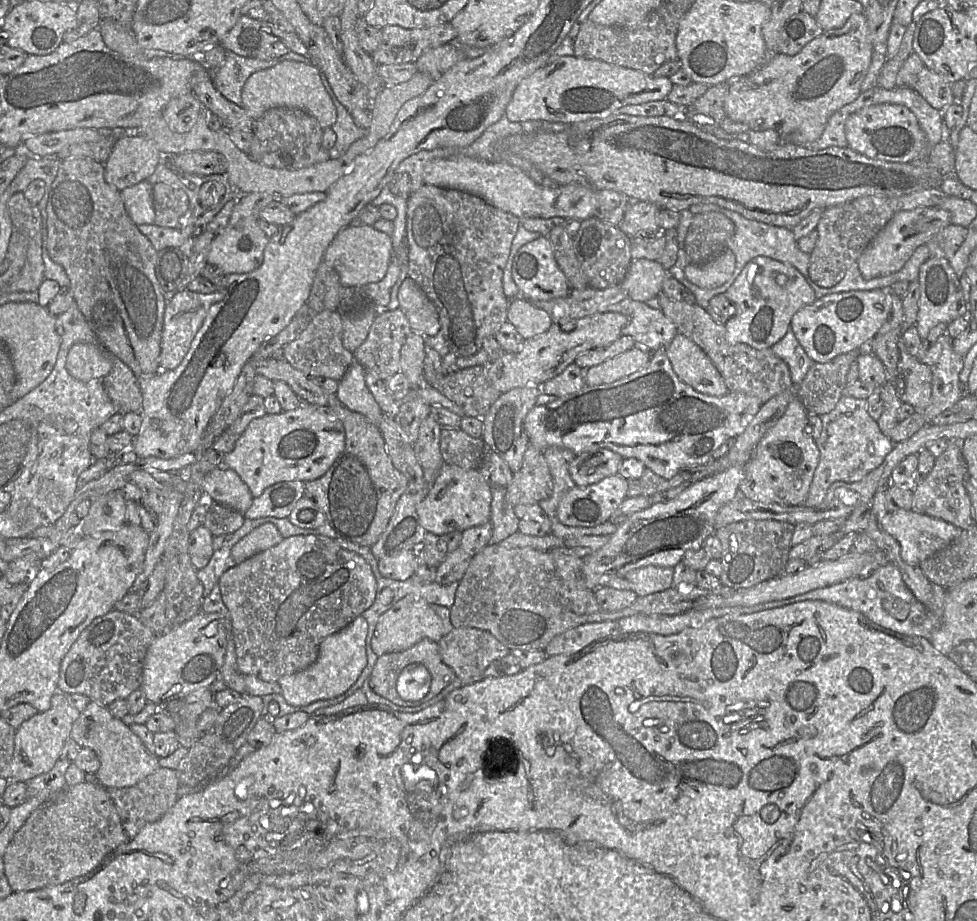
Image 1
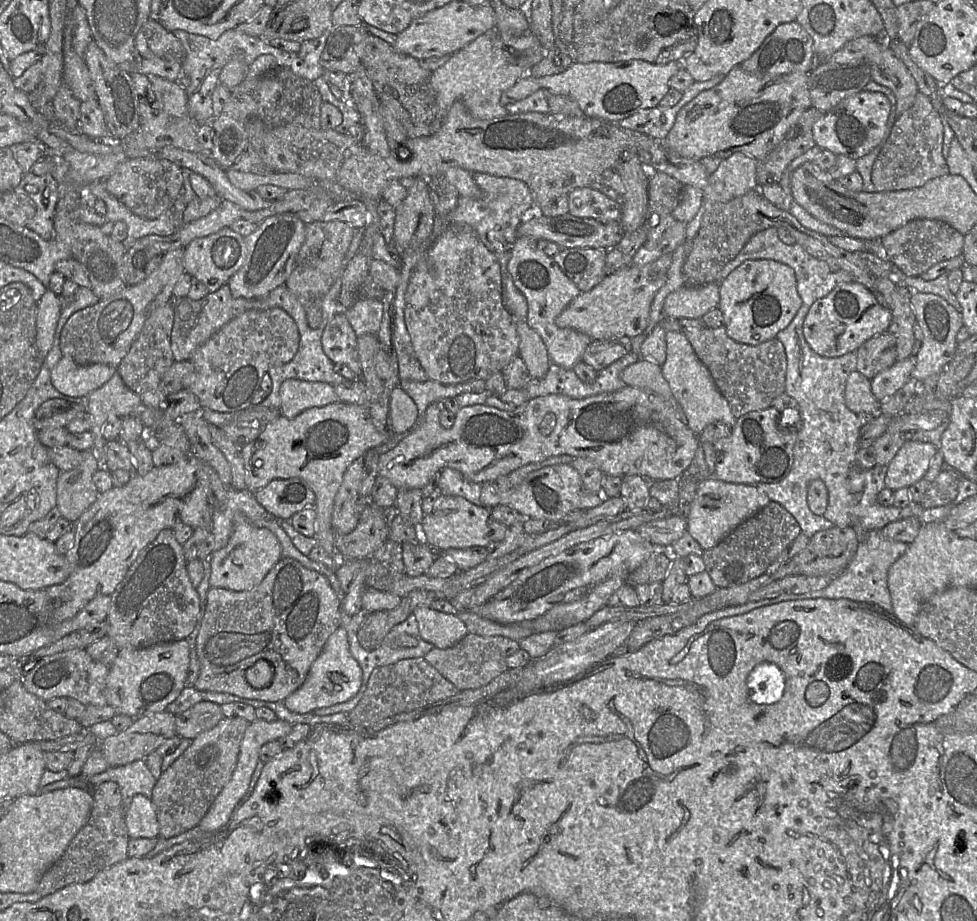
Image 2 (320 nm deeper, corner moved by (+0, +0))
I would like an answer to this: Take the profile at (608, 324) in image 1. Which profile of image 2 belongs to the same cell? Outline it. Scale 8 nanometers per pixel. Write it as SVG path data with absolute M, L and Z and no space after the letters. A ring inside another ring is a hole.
M672 253L660 256L644 266L629 266L606 276L588 292L581 292L556 318L559 328L572 328L594 340L607 340L642 334L649 322L649 313L656 293L665 284L672 262Z

